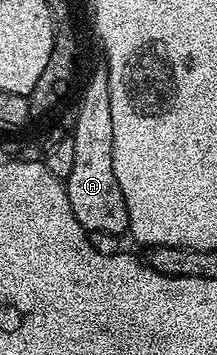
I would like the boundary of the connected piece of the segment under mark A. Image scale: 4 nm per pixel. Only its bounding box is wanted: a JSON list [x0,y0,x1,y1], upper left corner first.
[65,69,129,235]

